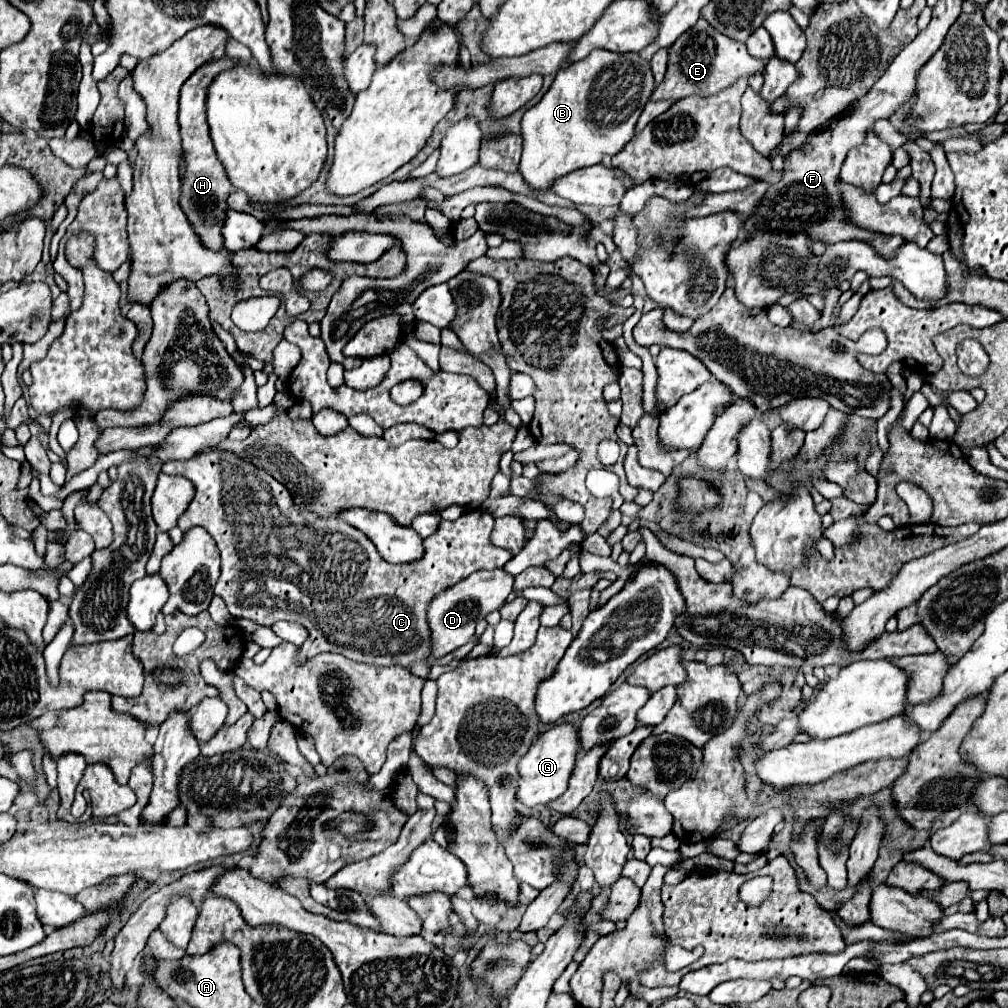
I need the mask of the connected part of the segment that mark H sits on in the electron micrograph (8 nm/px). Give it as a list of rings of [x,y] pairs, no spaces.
[[[219,59],[211,61],[203,67],[199,67],[181,87],[179,97],[179,127],[181,127],[181,139],[183,139],[183,153],[185,153],[185,173],[181,173],[181,197],[179,205],[183,213],[187,215],[187,221],[193,225],[193,231],[197,237],[201,237],[203,245],[207,249],[223,249],[223,237],[221,237],[221,225],[227,215],[227,197],[233,191],[233,185],[227,179],[227,173],[221,165],[221,161],[215,155],[213,141],[209,137],[209,125],[205,119],[205,93],[211,81],[217,73],[223,69],[229,69],[229,65],[235,65],[235,59]]]

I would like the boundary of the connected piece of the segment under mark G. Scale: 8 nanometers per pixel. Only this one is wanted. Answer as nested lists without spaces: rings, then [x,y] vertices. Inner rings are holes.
[[[573,723],[551,727],[549,731],[539,735],[517,765],[519,773],[519,787],[515,793],[517,801],[521,801],[525,807],[535,807],[535,805],[545,805],[557,799],[561,793],[565,793],[567,781],[577,761],[577,751],[579,751],[579,739]]]

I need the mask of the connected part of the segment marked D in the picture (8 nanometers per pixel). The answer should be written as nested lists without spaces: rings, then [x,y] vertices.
[[[503,569],[479,571],[473,573],[471,579],[459,581],[444,592],[437,595],[429,603],[429,627],[431,627],[431,657],[445,657],[457,647],[465,645],[475,635],[475,625],[491,611],[501,609],[507,595],[511,593],[513,577]]]

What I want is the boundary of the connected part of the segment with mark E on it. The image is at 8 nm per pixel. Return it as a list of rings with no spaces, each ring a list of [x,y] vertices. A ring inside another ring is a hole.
[[[703,17],[685,31],[675,45],[669,47],[669,61],[667,61],[667,73],[663,79],[663,87],[659,85],[657,91],[653,93],[653,101],[657,99],[683,99],[687,95],[701,95],[709,97],[719,93],[721,89],[729,87],[733,81],[739,77],[759,73],[765,69],[765,63],[761,59],[755,59],[747,53],[745,45],[739,41],[733,41],[713,29]]]

